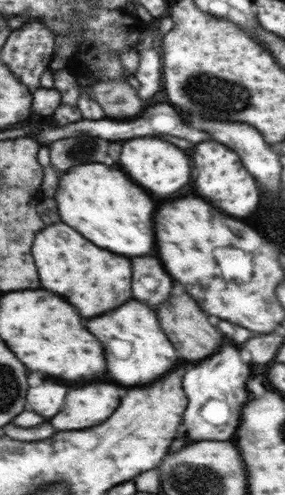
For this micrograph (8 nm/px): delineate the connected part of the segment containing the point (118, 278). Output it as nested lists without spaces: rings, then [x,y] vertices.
[[[63,222],[47,226],[33,242],[33,258],[37,258],[37,274],[41,274],[41,288],[69,298],[85,318],[105,314],[127,300],[131,300],[131,264],[127,258],[111,254],[93,246],[79,232]]]

